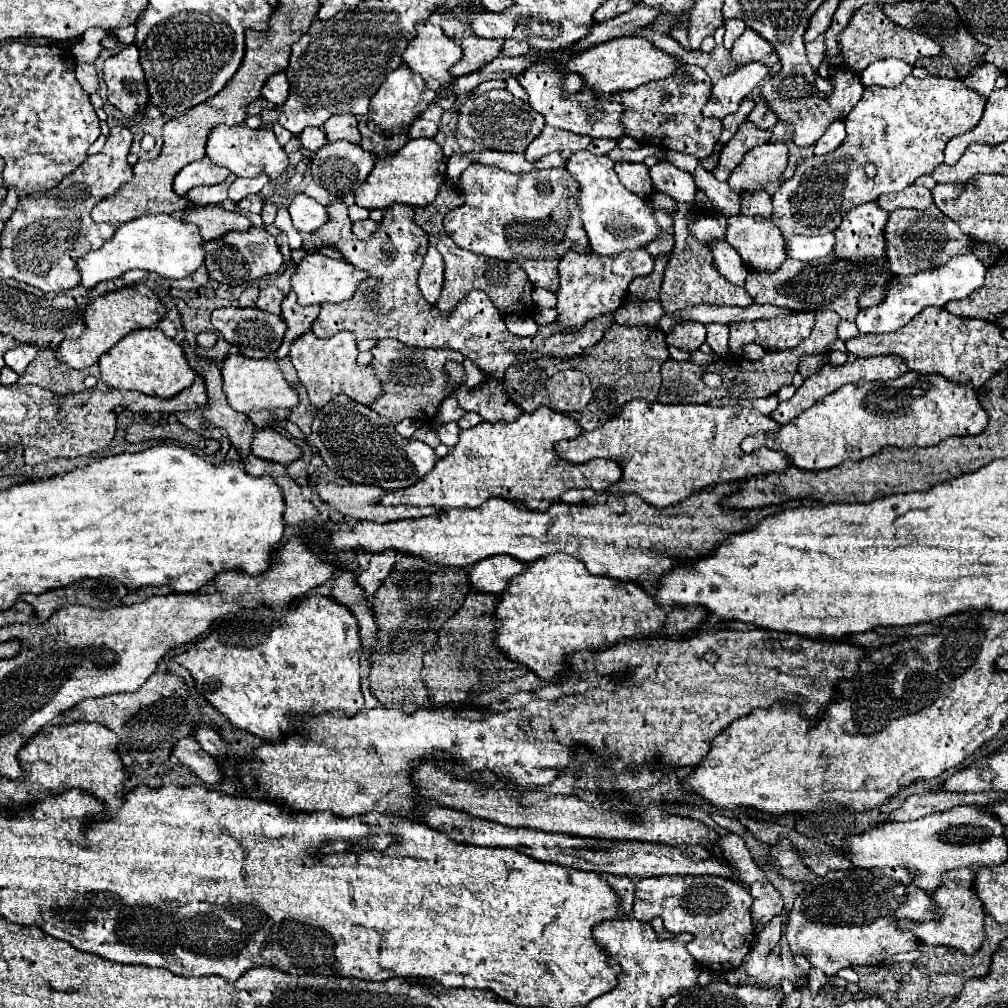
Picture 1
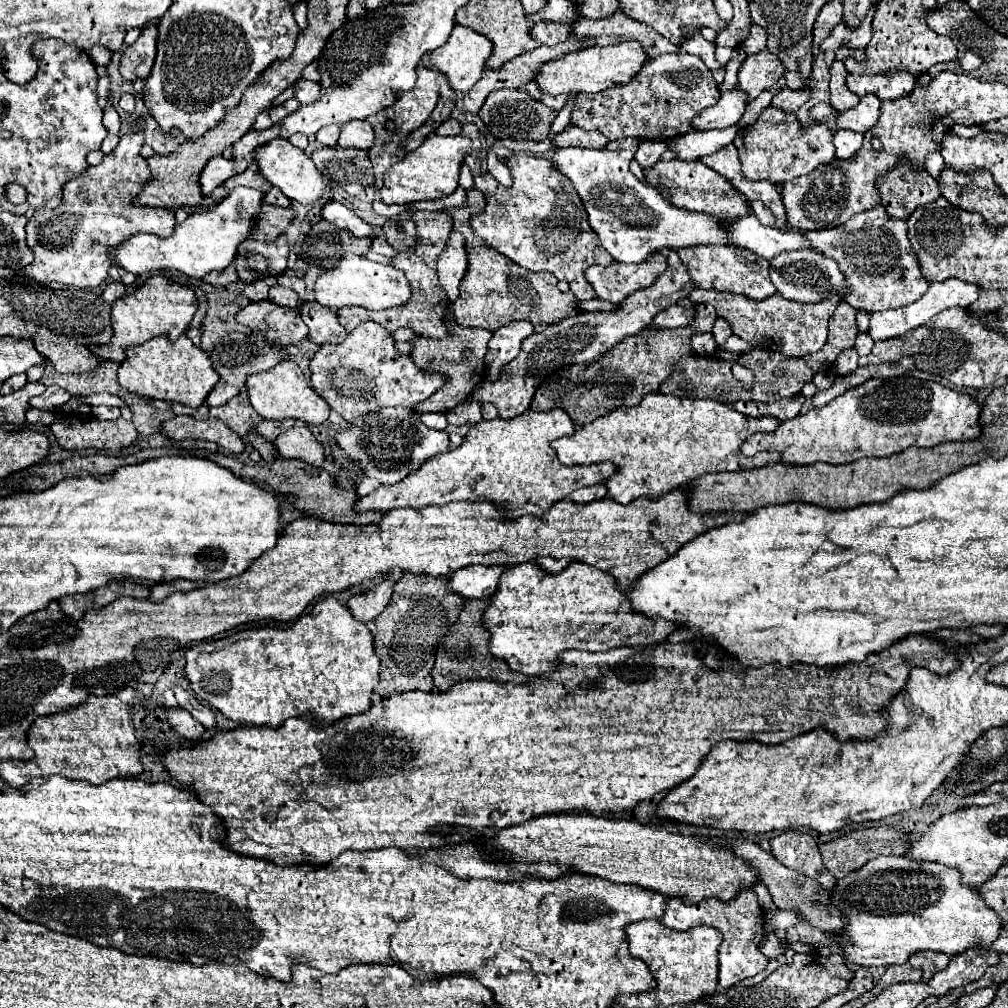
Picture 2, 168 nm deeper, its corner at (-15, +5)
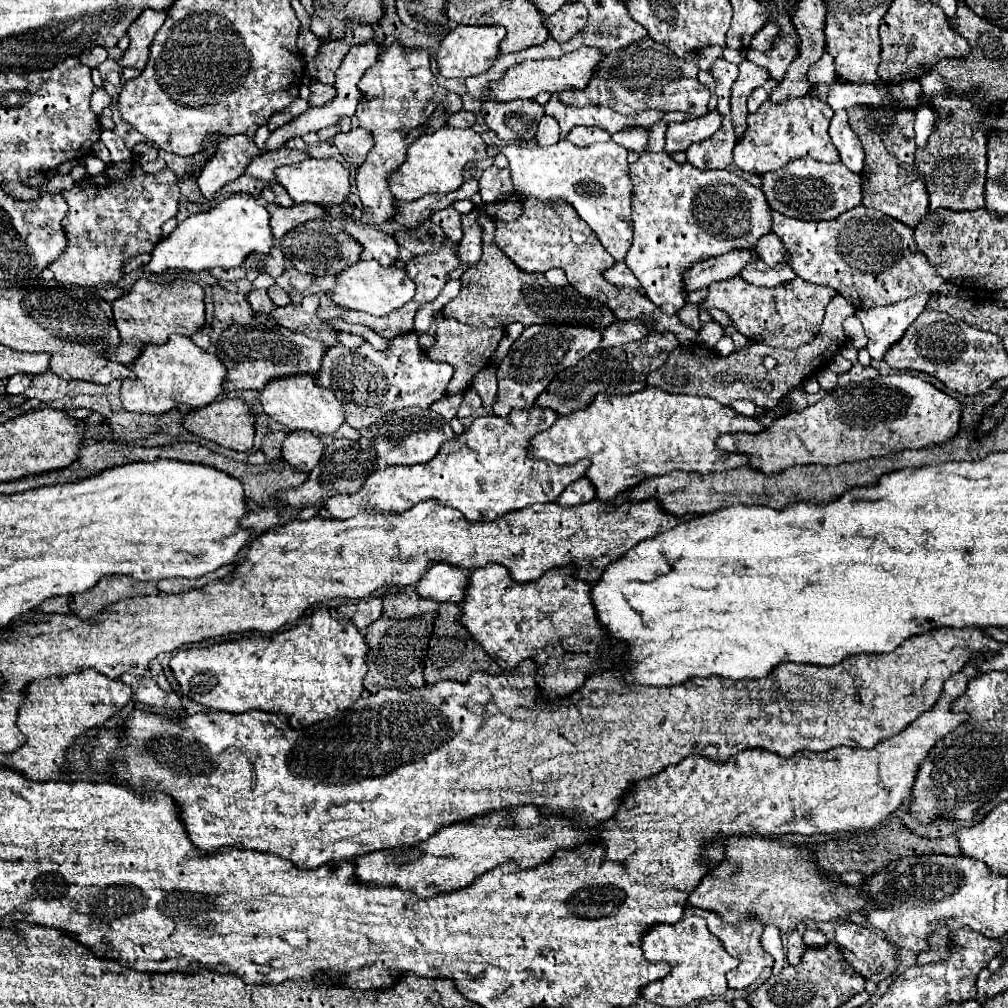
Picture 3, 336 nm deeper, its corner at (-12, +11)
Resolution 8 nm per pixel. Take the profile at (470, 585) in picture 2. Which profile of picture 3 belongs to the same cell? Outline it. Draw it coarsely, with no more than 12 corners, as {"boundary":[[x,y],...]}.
{"boundary":[[434,564],[416,592],[438,602],[460,604],[470,570]]}

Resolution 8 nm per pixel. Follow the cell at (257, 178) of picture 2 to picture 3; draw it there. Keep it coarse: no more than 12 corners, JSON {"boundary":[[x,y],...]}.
{"boundary":[[280,148],[256,156],[246,176],[272,182],[274,168],[308,158],[304,150]]}

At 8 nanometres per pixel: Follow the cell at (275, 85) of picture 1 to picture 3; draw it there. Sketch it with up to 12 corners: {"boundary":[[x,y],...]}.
{"boundary":[[318,80],[310,82],[308,104],[320,106],[332,100],[334,88]]}

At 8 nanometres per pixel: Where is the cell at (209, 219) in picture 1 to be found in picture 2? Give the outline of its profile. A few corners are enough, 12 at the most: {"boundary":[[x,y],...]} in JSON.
{"boundary":[[263,204],[253,238],[275,242],[295,220],[293,208]]}

